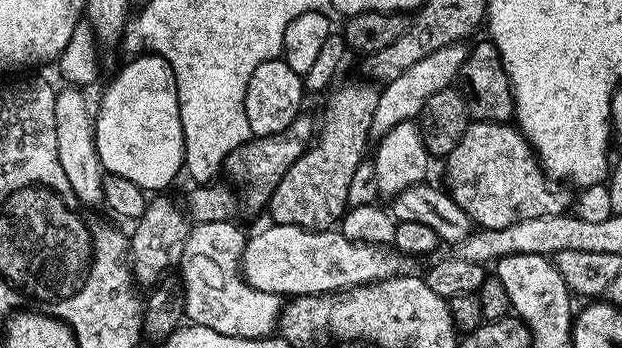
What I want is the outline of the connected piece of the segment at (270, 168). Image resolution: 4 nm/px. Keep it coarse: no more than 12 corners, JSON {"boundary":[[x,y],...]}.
{"boundary":[[300,113],[283,132],[233,149],[226,178],[262,212],[313,127]]}

